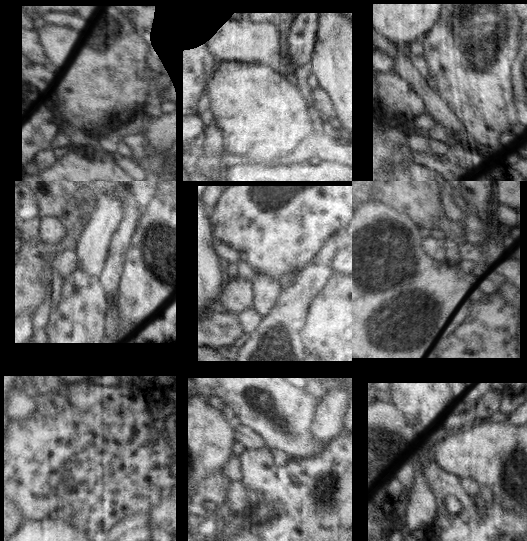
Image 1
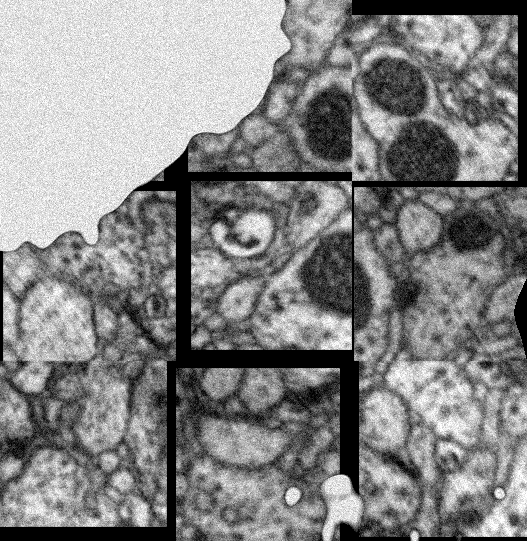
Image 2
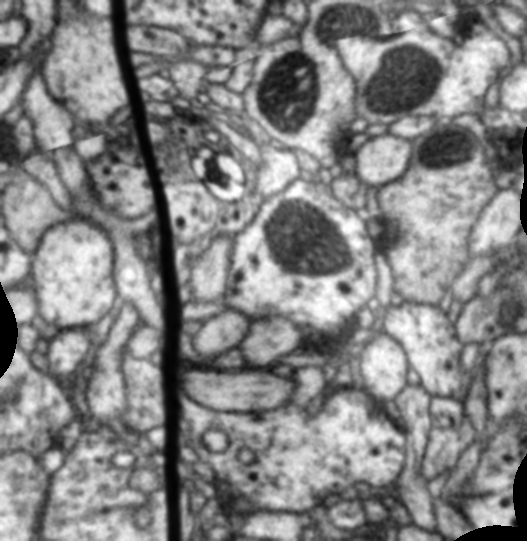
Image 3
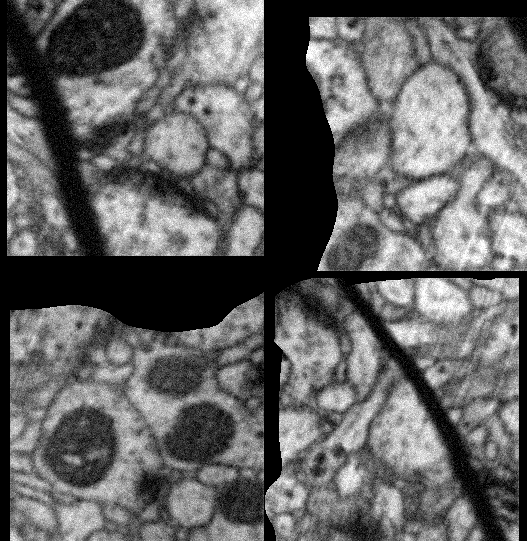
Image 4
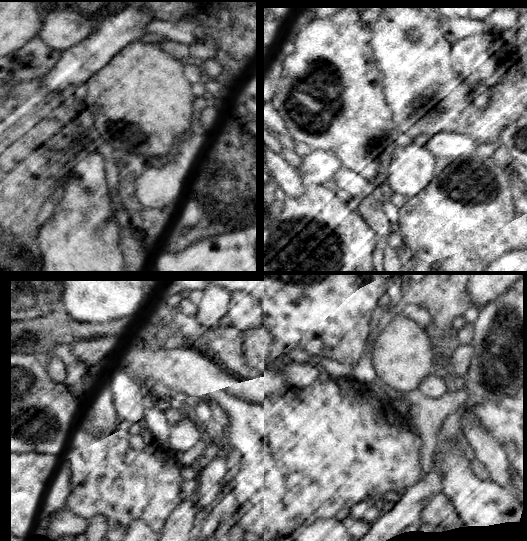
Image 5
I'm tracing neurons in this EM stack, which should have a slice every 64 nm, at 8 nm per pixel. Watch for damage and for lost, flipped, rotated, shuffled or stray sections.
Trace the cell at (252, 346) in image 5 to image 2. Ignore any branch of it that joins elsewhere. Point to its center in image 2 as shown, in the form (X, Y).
(264, 386)

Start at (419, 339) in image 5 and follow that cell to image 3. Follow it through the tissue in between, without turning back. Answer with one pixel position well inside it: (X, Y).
(385, 365)

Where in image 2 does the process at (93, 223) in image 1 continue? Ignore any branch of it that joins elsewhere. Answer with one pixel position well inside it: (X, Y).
(236, 304)

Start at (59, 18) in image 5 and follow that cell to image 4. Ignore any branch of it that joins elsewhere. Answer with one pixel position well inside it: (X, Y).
(340, 398)

